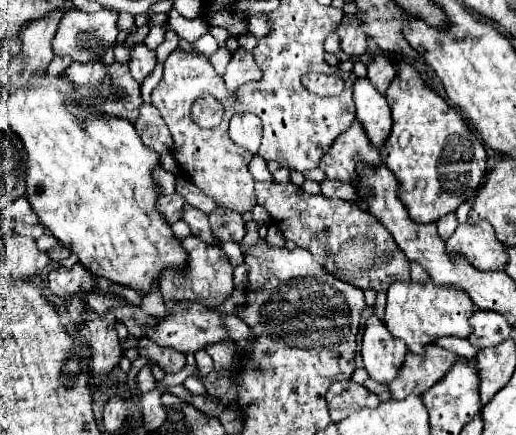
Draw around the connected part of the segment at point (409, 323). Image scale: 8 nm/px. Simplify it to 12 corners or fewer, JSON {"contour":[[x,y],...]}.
{"contour":[[431,279],[387,289],[385,325],[411,353],[467,337],[465,291]]}

